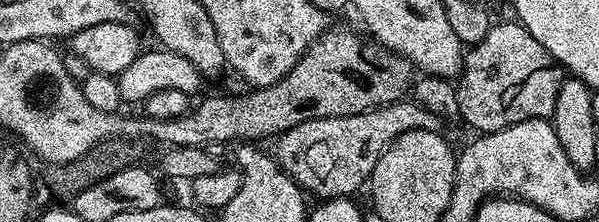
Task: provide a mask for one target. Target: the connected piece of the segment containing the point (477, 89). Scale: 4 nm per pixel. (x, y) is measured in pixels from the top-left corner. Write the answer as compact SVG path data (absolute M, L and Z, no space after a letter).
M497 21L478 44L465 49L464 64L455 83L459 117L480 134L493 134L535 118L551 119L558 88L566 77L560 63L550 56L550 52L546 52L546 48L542 48L542 44L538 44L538 40L534 40L534 36L530 36L527 28L520 25L519 21L511 21Z

